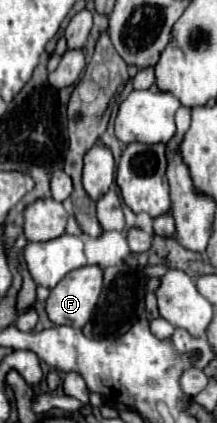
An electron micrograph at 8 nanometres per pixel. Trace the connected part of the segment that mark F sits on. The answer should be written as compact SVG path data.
M86 265L70 271L46 299L46 313L54 325L84 327L92 320L102 291L102 269Z

